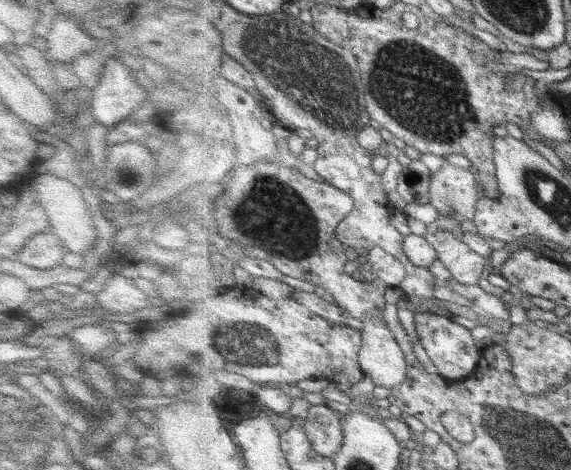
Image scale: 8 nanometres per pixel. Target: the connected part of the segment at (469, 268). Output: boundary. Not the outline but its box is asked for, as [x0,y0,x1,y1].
[426,230,490,284]

